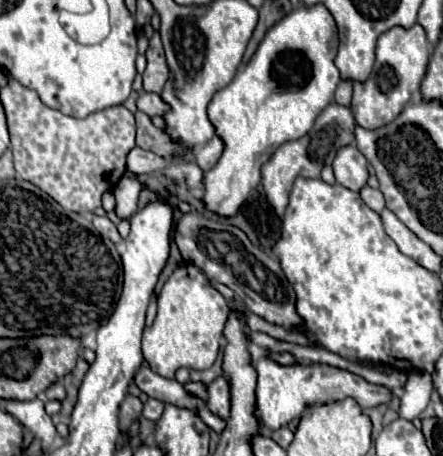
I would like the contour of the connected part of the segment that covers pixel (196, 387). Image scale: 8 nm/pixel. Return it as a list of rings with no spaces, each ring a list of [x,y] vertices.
[[[187,381],[187,383],[183,383],[183,387],[189,395],[193,395],[201,401],[207,401],[207,385],[203,381]]]

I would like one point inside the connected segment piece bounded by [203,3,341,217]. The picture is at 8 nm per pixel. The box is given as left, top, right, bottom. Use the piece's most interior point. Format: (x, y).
(276, 97)

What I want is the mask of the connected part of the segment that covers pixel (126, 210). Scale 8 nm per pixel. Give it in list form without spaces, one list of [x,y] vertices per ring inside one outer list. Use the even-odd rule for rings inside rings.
[[[121,177],[113,189],[115,195],[115,213],[119,219],[129,219],[137,211],[137,197],[141,191],[141,183],[129,177]]]

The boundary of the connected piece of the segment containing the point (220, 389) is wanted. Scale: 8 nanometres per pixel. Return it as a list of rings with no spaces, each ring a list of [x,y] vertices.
[[[217,377],[209,385],[209,411],[221,419],[229,417],[229,383],[225,377]]]

